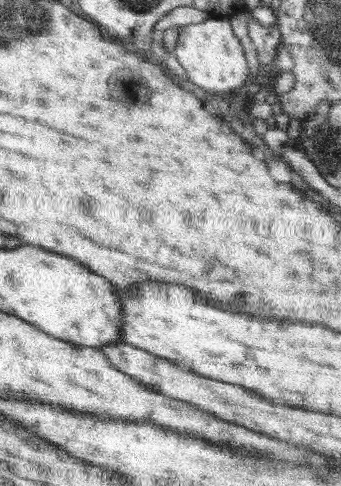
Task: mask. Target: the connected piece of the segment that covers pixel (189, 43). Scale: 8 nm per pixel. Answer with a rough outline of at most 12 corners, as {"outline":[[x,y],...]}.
{"outline":[[229,17],[178,30],[193,85],[227,96],[250,73]]}

